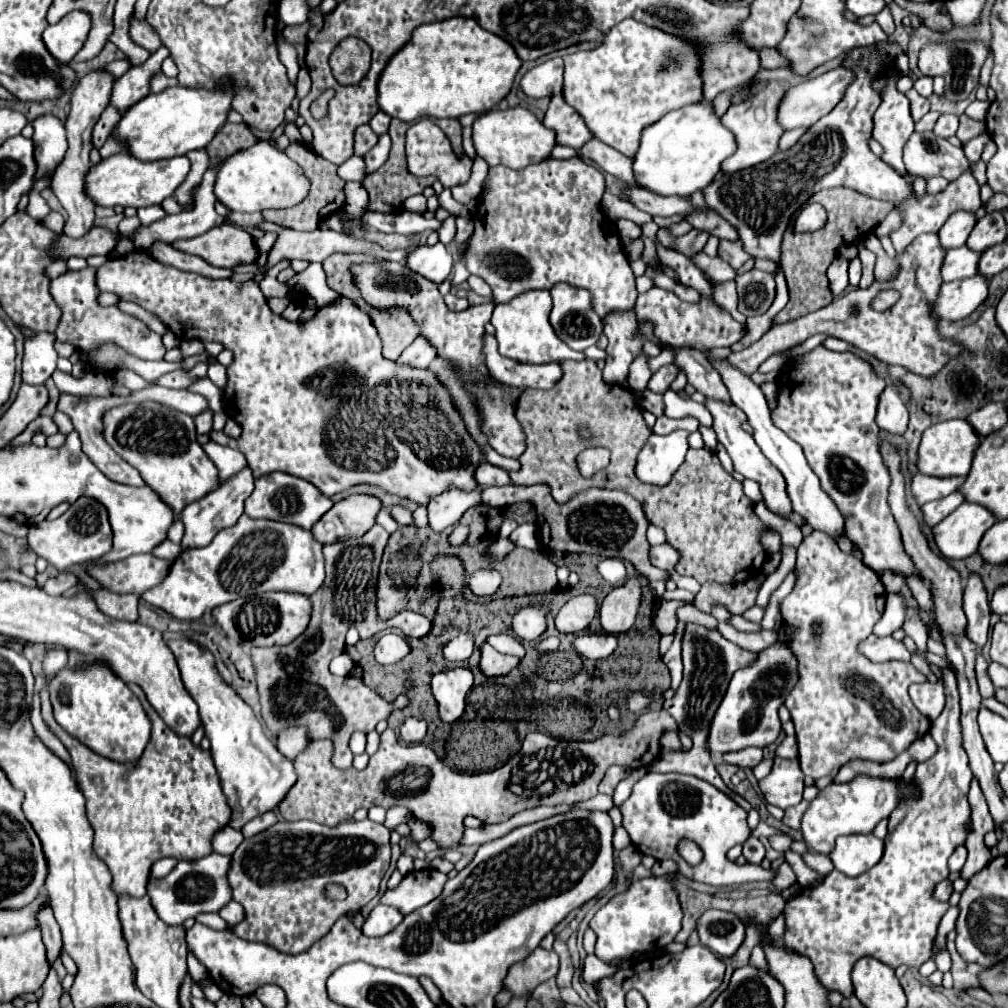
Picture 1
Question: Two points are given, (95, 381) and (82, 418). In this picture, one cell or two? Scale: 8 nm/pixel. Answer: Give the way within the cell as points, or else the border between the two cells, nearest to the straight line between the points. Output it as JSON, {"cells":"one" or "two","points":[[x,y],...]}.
{"cells":"two","points":[[60,393],[69,393],[80,397],[107,397],[110,395],[114,395]]}

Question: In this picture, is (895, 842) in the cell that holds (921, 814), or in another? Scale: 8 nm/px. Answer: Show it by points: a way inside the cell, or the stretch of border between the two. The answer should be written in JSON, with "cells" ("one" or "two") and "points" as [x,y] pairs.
{"cells":"one","points":[[913,833]]}

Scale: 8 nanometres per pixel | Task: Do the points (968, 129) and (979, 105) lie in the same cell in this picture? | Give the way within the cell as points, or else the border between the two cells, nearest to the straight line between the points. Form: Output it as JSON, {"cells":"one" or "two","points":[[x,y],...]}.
{"cells":"two","points":[[965,113],[972,119],[984,123]]}

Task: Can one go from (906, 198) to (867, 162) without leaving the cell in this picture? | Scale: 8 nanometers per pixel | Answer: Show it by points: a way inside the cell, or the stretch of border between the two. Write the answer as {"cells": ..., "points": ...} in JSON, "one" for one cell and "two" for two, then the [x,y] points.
{"cells":"one","points":[[883,183]]}

